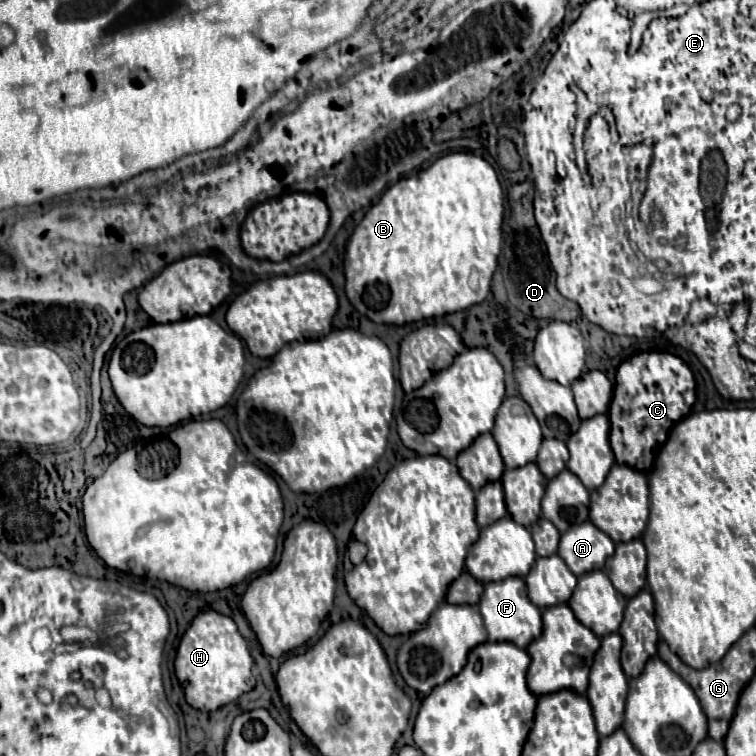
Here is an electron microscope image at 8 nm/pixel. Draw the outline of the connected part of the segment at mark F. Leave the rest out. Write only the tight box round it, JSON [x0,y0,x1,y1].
[479,577,543,649]

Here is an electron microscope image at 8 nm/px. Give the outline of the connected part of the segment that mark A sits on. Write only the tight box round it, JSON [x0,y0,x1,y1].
[557,521,615,577]

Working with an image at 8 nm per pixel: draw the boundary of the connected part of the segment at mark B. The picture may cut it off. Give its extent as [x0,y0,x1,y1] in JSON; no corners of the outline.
[345,151,503,325]

